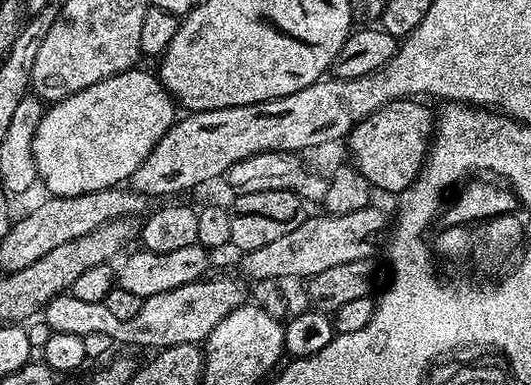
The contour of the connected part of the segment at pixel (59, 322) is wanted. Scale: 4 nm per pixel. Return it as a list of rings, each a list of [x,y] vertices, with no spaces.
[[[223,276],[209,279],[195,280],[192,283],[173,288],[173,290],[142,299],[139,312],[135,314],[134,318],[114,317],[104,301],[99,303],[80,301],[71,292],[49,301],[43,310],[43,317],[45,316],[50,331],[79,334],[80,336],[100,332],[111,337],[113,342],[119,346],[125,344],[160,350],[173,345],[201,344],[231,310],[237,309],[249,298],[247,296],[248,283],[242,277]]]

